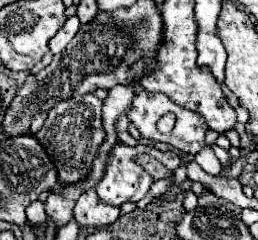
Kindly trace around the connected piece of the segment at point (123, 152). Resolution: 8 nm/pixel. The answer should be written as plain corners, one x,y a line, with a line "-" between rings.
118,143
118,145
112,149
112,153
110,153
110,159
108,159
104,177
102,177
100,183
96,185
96,191
98,191
98,195
100,195
100,199
102,199
104,203
110,203
110,205
120,207
122,203
128,203
128,201
130,201
130,203
138,203
142,197
148,195
148,191
150,191
154,179
152,179
140,165
134,163
134,157
136,157
138,153
154,155
154,157
156,157
166,169
170,169
170,171
178,169
180,163
182,163
180,155
174,155
174,153
162,153
162,151
158,151
158,149
154,149
154,147
148,147
148,145
128,147
128,145
124,145
124,143

